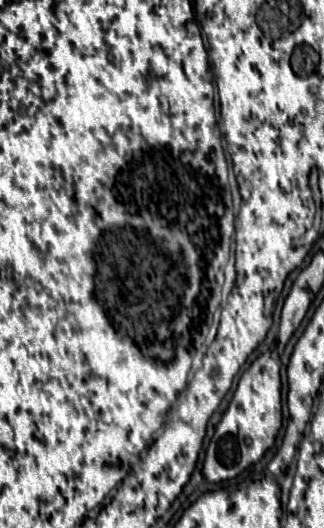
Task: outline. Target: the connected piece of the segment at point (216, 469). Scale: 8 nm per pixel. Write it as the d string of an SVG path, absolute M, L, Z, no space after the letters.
M271 355L257 357L241 375L237 391L215 427L203 461L203 477L211 483L237 477L249 465L257 463L263 453L275 443L281 429L281 391L279 391L279 361Z

